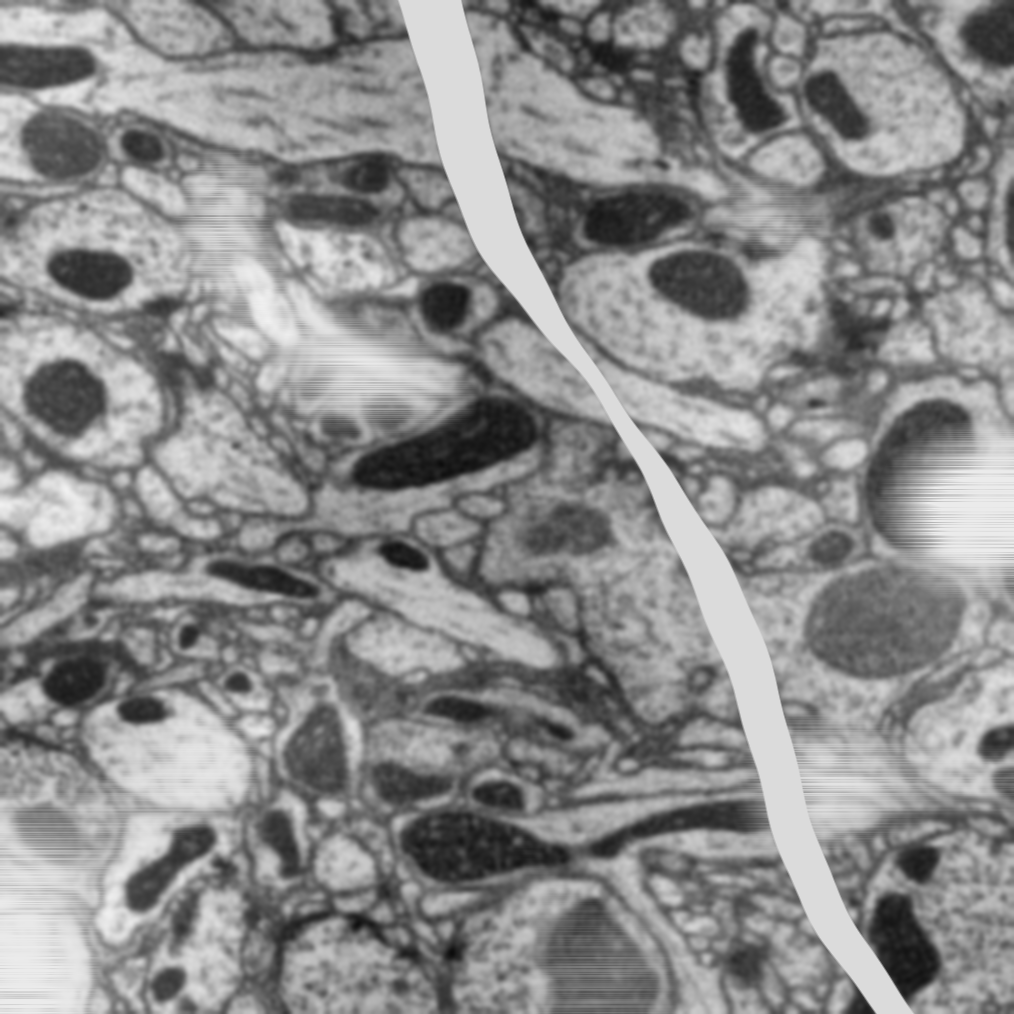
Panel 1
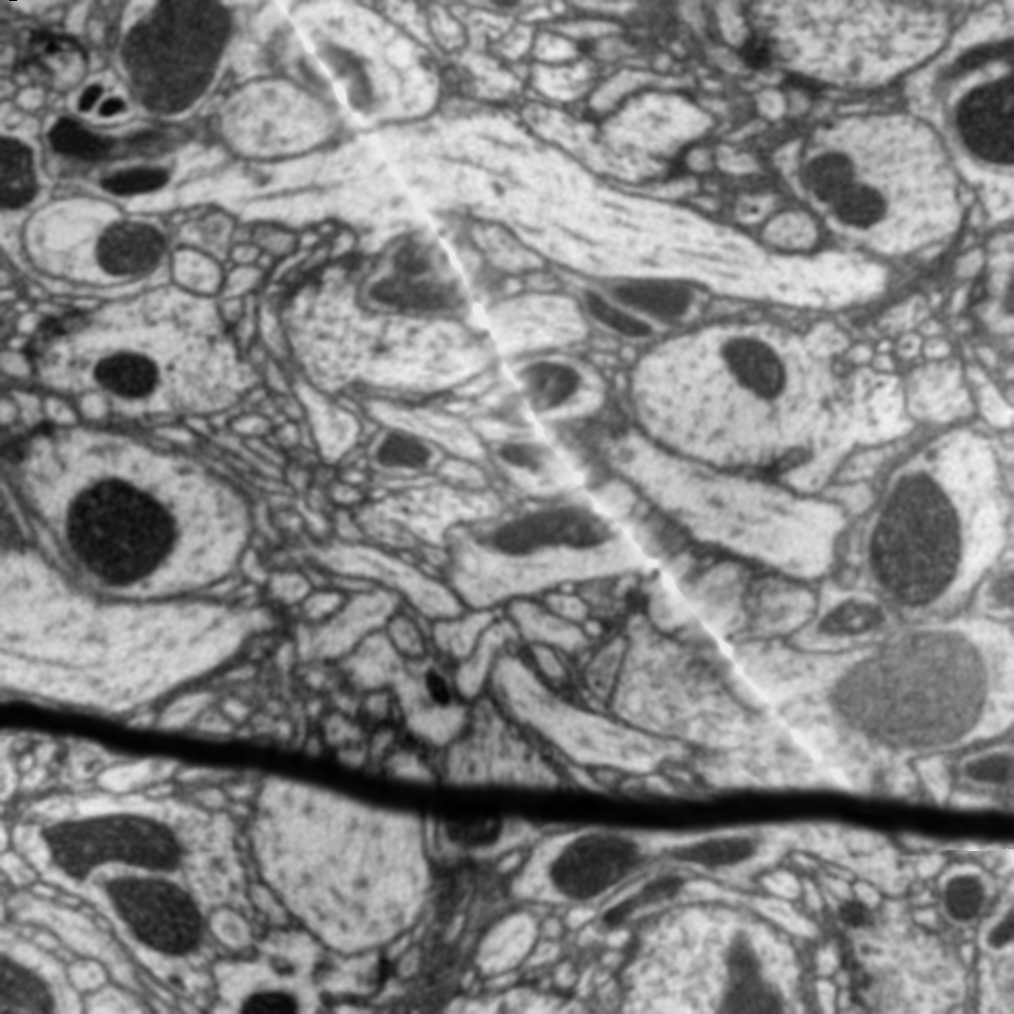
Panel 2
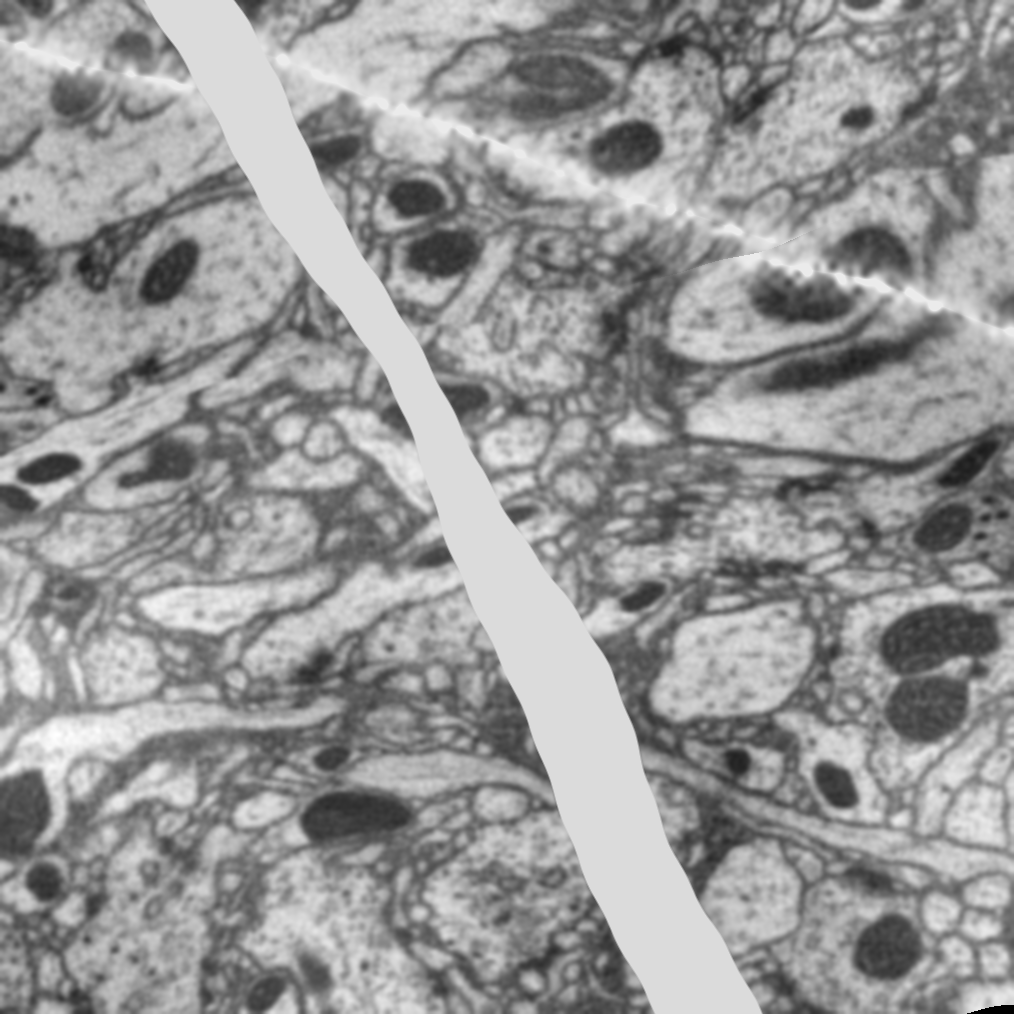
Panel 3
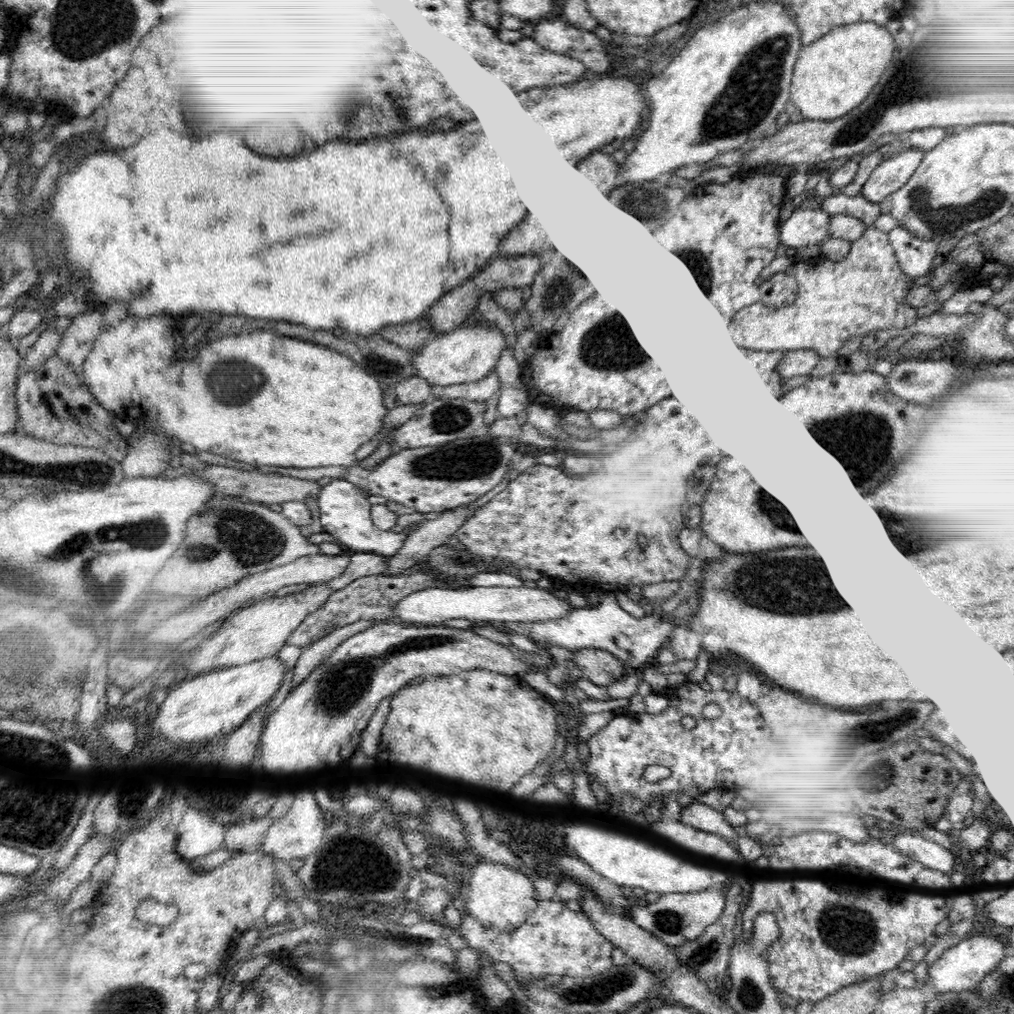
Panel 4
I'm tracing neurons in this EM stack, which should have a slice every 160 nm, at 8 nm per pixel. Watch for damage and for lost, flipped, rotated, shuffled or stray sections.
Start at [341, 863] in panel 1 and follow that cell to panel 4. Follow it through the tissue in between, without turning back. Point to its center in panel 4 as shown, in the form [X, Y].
[500, 899]

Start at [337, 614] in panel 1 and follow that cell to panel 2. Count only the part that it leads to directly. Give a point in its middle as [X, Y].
[468, 680]

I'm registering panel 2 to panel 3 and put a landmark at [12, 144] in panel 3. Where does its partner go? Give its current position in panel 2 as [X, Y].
[921, 238]

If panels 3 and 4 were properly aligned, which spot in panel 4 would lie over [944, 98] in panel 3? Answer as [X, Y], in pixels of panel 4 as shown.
[965, 323]

